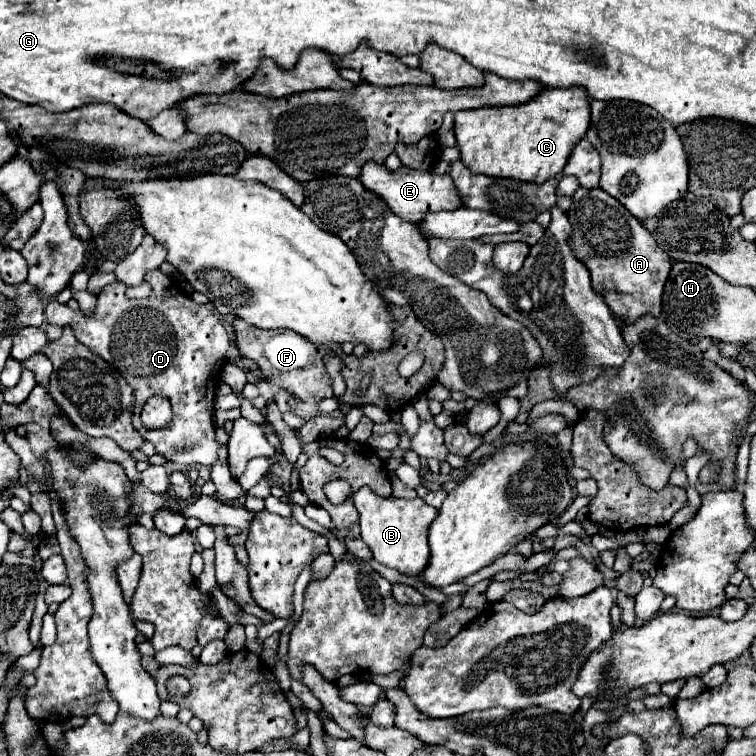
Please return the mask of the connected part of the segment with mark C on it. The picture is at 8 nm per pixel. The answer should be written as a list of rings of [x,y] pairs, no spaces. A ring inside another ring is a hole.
[[[543,88],[525,104],[457,112],[455,136],[461,160],[473,174],[545,182],[565,168],[573,146],[589,128],[589,118],[585,88]]]

